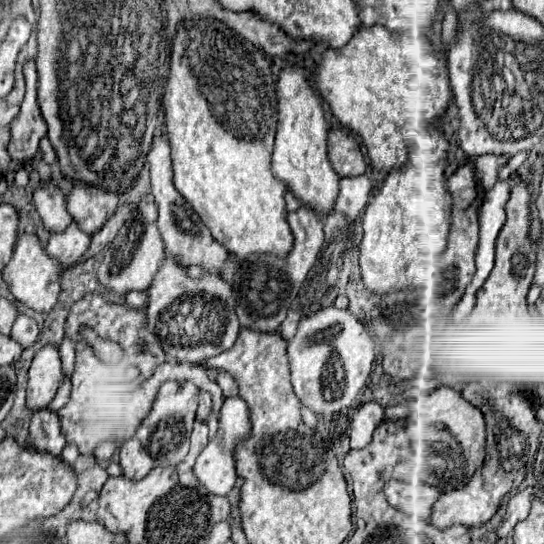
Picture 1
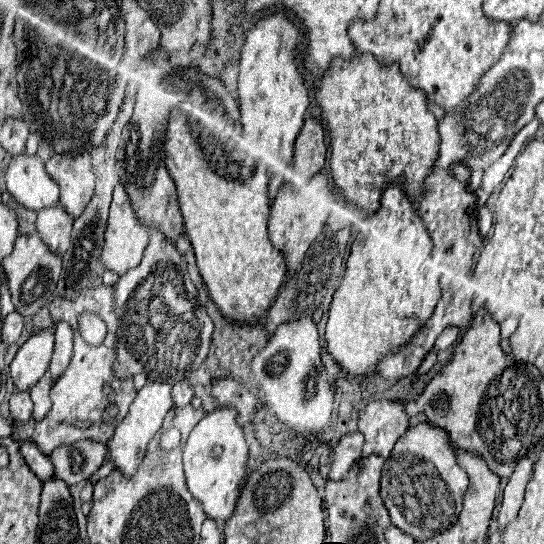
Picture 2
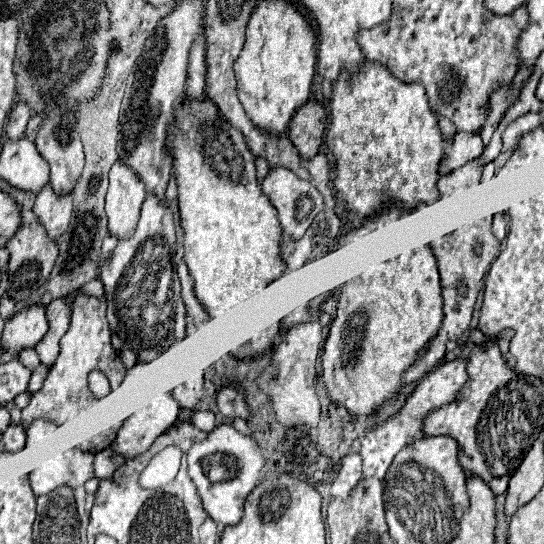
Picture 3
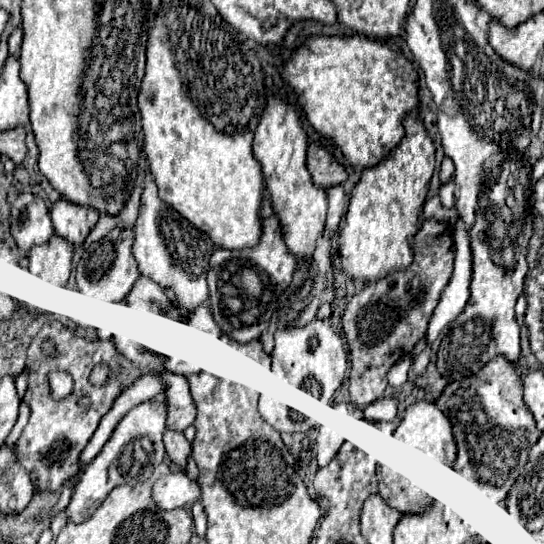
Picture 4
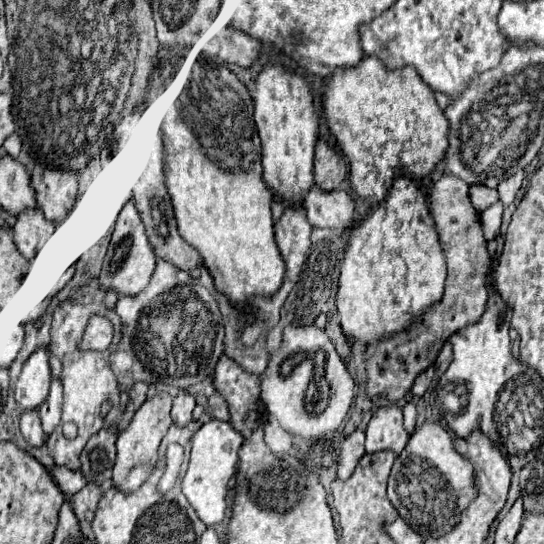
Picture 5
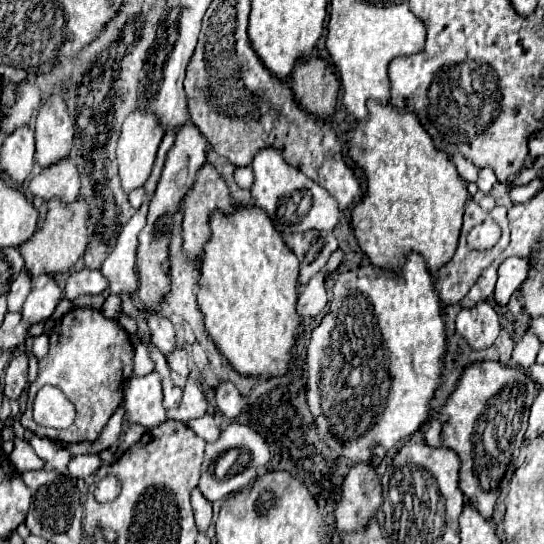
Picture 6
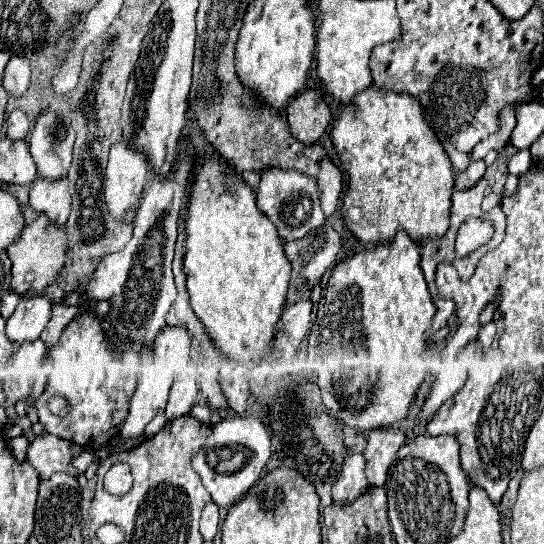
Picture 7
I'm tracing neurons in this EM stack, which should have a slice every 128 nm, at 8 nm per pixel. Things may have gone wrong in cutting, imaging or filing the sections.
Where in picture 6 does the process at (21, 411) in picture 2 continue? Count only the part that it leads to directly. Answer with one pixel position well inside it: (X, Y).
(17, 376)

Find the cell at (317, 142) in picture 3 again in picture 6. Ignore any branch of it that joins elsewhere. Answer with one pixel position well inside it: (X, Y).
(314, 87)

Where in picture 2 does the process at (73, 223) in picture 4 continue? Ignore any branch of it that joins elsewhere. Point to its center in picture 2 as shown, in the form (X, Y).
(73, 172)

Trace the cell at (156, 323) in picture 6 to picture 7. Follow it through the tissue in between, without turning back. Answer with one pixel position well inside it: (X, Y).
(173, 346)

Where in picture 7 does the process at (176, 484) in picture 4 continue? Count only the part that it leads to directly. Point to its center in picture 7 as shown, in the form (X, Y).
(244, 444)

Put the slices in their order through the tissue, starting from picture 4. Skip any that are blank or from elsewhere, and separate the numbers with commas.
4, 1, 5, 2, 3, 7, 6

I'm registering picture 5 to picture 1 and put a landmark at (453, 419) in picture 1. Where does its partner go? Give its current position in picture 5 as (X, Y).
(437, 453)

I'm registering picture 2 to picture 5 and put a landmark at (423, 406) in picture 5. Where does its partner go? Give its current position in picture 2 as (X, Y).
(415, 401)

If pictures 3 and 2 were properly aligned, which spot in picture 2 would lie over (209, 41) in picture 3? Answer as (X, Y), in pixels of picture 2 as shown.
(206, 41)

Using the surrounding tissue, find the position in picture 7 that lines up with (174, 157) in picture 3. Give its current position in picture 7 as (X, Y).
(172, 164)

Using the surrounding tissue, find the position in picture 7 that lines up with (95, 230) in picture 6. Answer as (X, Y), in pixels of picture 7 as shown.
(89, 230)

